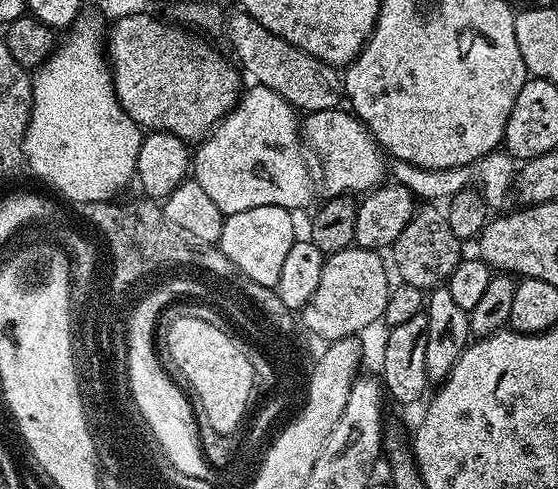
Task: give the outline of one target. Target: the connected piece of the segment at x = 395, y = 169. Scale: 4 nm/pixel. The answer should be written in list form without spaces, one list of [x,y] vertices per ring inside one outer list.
[[[495,151],[475,161],[472,165],[451,169],[425,169],[403,161],[391,160],[388,165],[388,173],[397,184],[403,185],[406,190],[414,194],[415,198],[426,203],[445,202],[455,197],[460,190],[476,186],[487,206],[491,210],[498,209],[494,211],[502,211],[509,206],[506,204],[509,203],[510,193],[512,197],[512,190],[516,185],[516,161],[505,151]]]

